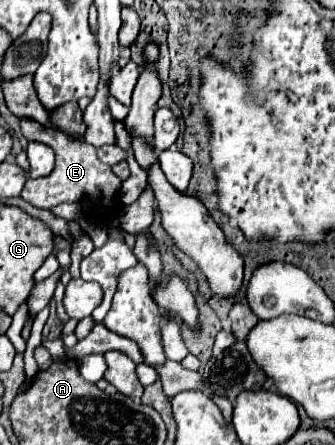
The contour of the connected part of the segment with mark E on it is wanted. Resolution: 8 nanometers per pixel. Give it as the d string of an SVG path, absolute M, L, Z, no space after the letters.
M23 117L21 119L21 133L29 139L29 141L39 141L49 145L55 151L55 169L51 171L49 177L41 177L41 179L27 179L21 197L25 201L29 201L35 207L41 209L51 209L59 203L81 203L85 197L91 201L91 209L87 211L93 221L105 225L107 221L111 221L113 217L117 217L121 213L121 201L119 201L119 189L121 189L121 179L111 171L109 165L101 163L95 155L95 147L87 145L85 141L71 137L67 133L55 131L55 129L47 129L45 125Z

